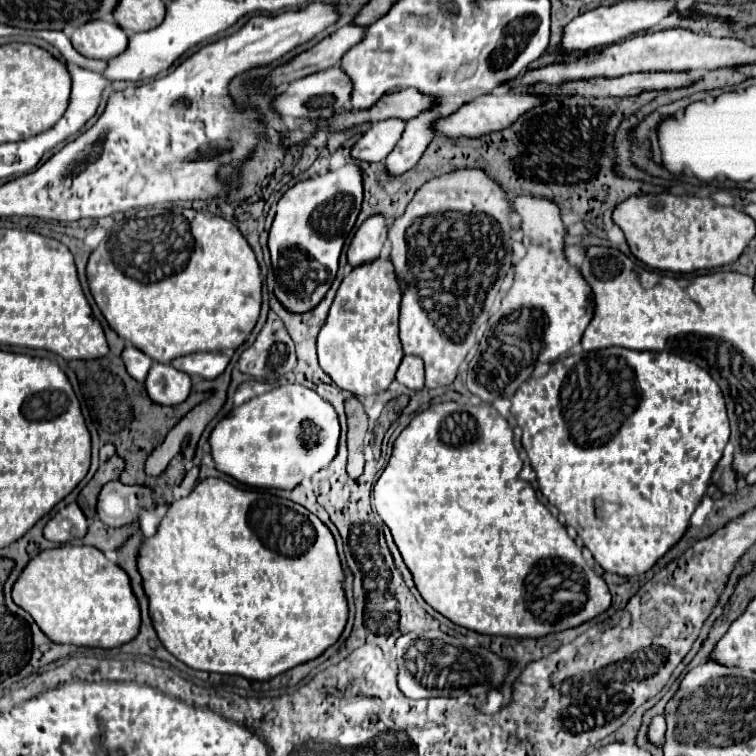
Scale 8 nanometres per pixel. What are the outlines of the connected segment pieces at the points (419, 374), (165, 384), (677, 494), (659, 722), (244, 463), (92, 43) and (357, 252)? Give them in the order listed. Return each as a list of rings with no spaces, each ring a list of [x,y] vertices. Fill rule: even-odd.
[[[404,355],[398,373],[396,373],[396,381],[406,385],[412,391],[420,391],[424,387],[424,363],[420,357],[416,355]]]
[[[152,363],[148,377],[144,381],[146,393],[148,397],[158,403],[158,405],[178,405],[182,401],[186,401],[186,397],[190,395],[192,389],[192,381],[186,373],[170,367],[170,365],[162,365],[162,363]]]
[[[622,347],[609,349],[612,349],[614,357],[618,357],[618,363],[622,367],[630,367],[630,371],[634,371],[640,403],[638,403],[638,393],[634,393],[634,397],[622,399],[622,403],[626,403],[626,417],[628,415],[630,417],[622,423],[618,433],[606,445],[590,447],[596,445],[596,439],[600,435],[604,437],[606,433],[608,413],[614,409],[614,405],[618,405],[612,403],[612,397],[616,393],[582,391],[582,395],[562,395],[562,403],[560,403],[560,389],[564,379],[572,369],[572,363],[584,357],[586,351],[552,363],[548,373],[542,377],[528,379],[528,383],[524,383],[524,387],[520,387],[520,391],[516,391],[516,395],[512,397],[510,413],[516,419],[518,427],[522,429],[522,447],[528,453],[530,465],[538,477],[540,491],[548,499],[548,503],[552,503],[566,517],[568,525],[576,527],[578,537],[584,541],[584,545],[590,549],[596,563],[604,571],[616,573],[620,577],[634,577],[650,571],[656,565],[656,561],[664,557],[664,553],[672,549],[688,529],[690,515],[706,495],[712,471],[722,457],[724,445],[728,443],[730,423],[726,417],[726,405],[720,387],[708,375],[708,371],[704,371],[696,363],[686,361],[668,351],[635,351]],[[596,499],[620,503],[620,511],[610,515],[606,521],[600,521],[594,515]]]
[[[656,715],[652,717],[650,725],[648,725],[648,731],[646,731],[646,737],[652,745],[656,747],[662,747],[664,745],[664,733],[666,733],[666,721],[664,721],[664,715]]]
[[[284,385],[234,407],[210,433],[216,469],[250,487],[294,489],[302,479],[328,467],[340,437],[338,415],[312,389]]]
[[[92,21],[78,27],[72,37],[72,47],[80,51],[84,57],[104,59],[120,55],[128,45],[128,35],[116,25],[108,21]]]
[[[384,215],[368,217],[360,229],[356,231],[350,249],[348,249],[348,263],[352,267],[368,263],[380,255],[380,249],[388,237],[388,221]]]

